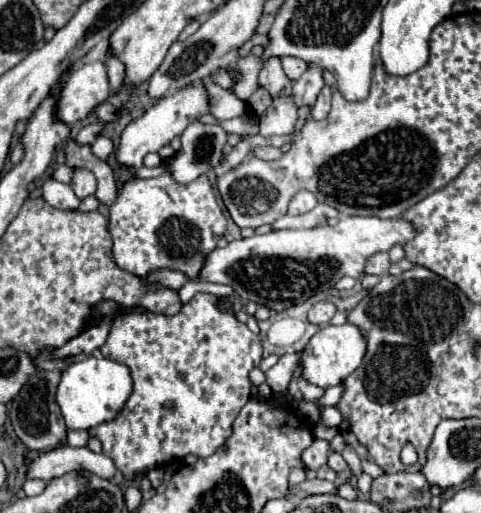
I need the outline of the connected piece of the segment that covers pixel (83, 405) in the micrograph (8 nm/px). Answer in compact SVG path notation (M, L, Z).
M87 358L83 362L75 362L61 372L61 382L57 388L57 404L67 422L67 428L83 428L89 430L101 422L109 422L123 408L131 394L131 376L129 370L107 358Z

